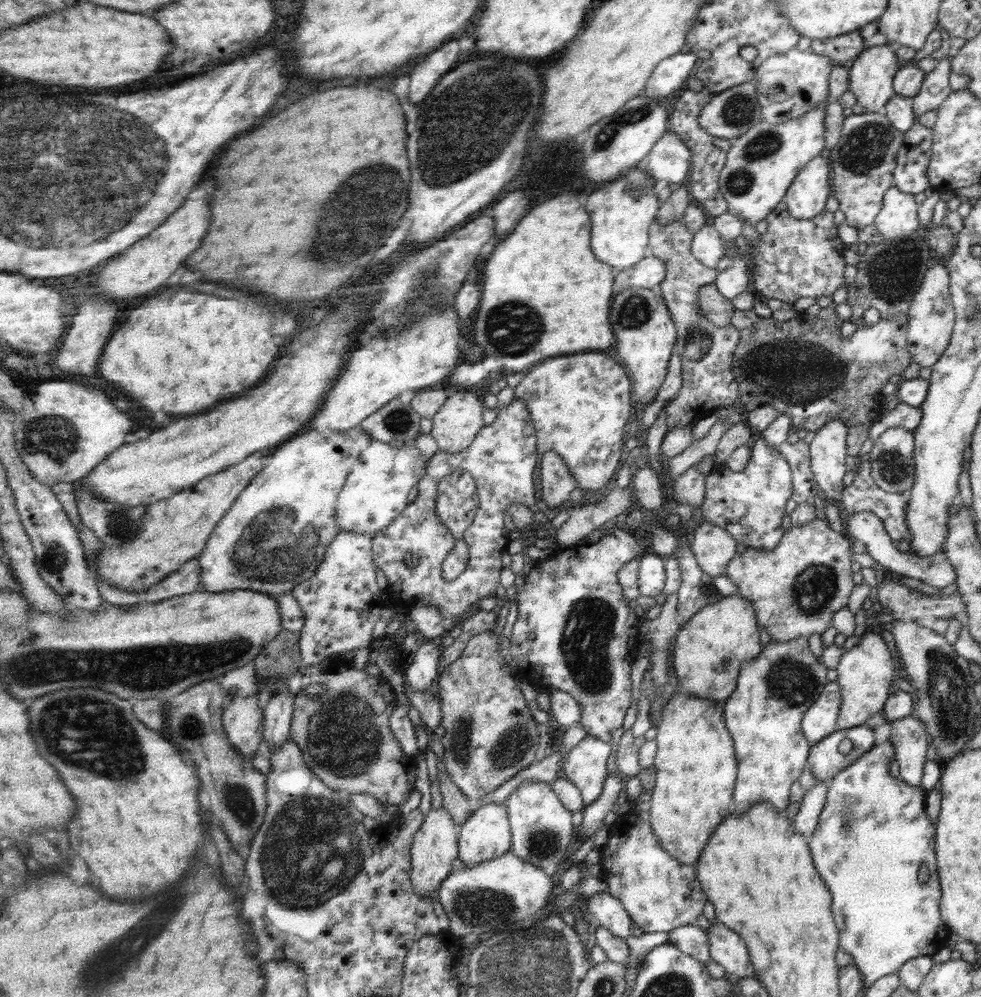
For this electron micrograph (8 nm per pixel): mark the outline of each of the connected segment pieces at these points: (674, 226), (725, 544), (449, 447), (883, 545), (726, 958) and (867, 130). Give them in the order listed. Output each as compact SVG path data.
M654 220L651 234L651 255L664 260L669 269L666 281L660 286L660 293L669 304L679 330L676 352L683 358L684 385L678 396L667 407L670 430L678 426L695 426L699 420L712 414L715 409L732 406L739 397L739 386L732 376L732 357L741 340L741 333L735 328L718 327L700 310L698 297L702 286L713 283L719 274L701 264L693 254L693 233L688 230L686 220L662 224Z
M705 520L694 530L691 550L706 573L724 575L736 556L736 538L726 529Z
M473 390L450 392L448 402L433 419L432 436L441 450L460 454L469 450L476 442L484 420L484 404Z
M854 511L854 513L848 514L842 512L842 515L845 525L845 535L851 540L860 540L862 544L865 544L870 556L876 562L880 563L885 570L888 570L892 574L897 573L900 576L917 578L918 580L922 580L922 582L926 582L926 584L930 584L930 586L940 589L956 582L957 574L944 552L934 553L926 557L919 557L912 552L900 552L900 550L894 547L891 538L886 533L884 523L880 522L880 518L874 515L874 513L870 511Z
M714 919L708 927L710 956L716 964L721 964L728 974L738 978L754 974L753 963L749 958L749 948L744 938L722 921Z
M879 112L853 113L844 119L838 143L828 152L828 162L834 173L831 177L834 198L840 203L846 224L861 229L875 222L886 192L894 186L896 156L902 144L903 133Z

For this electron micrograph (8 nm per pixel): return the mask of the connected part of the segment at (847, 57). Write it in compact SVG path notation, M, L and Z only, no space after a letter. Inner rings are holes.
M858 29L826 40L812 40L810 50L820 56L828 56L832 65L838 64L848 71L854 58L858 58L860 52L864 52L867 47Z

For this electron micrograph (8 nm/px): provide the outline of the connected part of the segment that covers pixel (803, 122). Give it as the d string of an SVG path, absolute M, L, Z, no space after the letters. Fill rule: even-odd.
M826 100L824 104L818 104L814 110L804 114L804 116L794 118L794 120L788 120L785 124L776 127L767 124L766 120L760 120L748 132L732 141L725 166L722 168L719 177L720 191L728 204L728 212L736 215L736 218L739 218L742 224L746 222L746 226L752 226L754 228L758 222L766 220L766 216L774 211L774 208L779 203L783 202L786 192L790 188L792 181L798 175L798 172L801 172L802 168L810 160L821 156L825 152L823 122L828 102L829 100Z

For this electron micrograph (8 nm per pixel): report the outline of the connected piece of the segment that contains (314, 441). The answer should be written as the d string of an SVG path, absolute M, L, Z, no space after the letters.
M350 428L344 434L324 434L322 430L305 430L281 447L272 450L268 463L238 498L229 514L218 524L205 551L199 556L202 582L210 593L255 590L279 597L299 584L313 579L324 563L330 545L341 534L336 507L356 459L372 445L366 428Z

